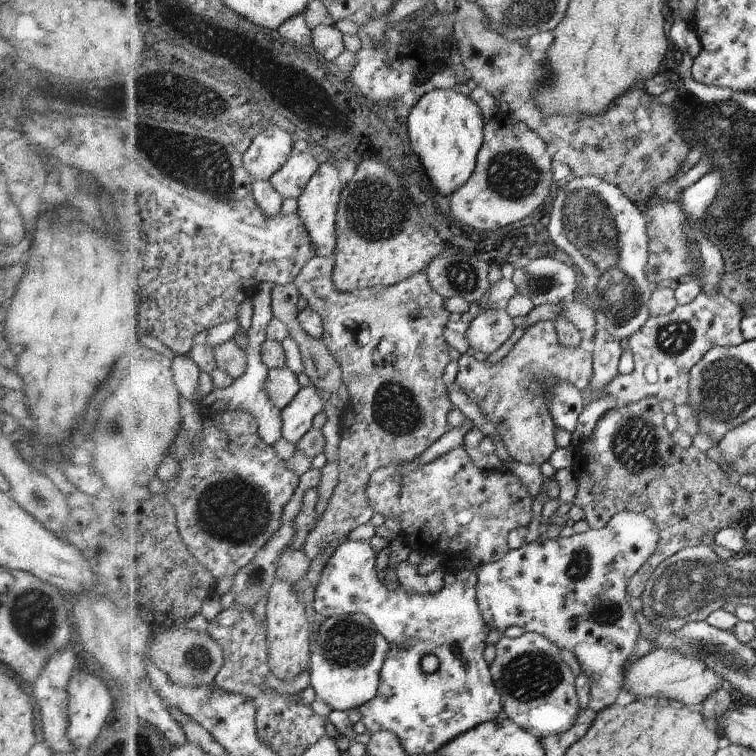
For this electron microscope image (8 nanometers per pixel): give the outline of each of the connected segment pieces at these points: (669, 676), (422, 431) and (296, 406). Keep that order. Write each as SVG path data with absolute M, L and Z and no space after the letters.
M657 649L651 652L648 656L644 656L644 660L632 664L624 673L624 678L624 689L637 699L676 702L683 705L702 703L716 690L729 688L726 680L720 674L716 674L704 662L704 658L696 654L686 654L684 657L678 650Z
M336 253L331 256L317 256L302 270L302 273L295 281L296 286L300 288L301 296L308 301L308 307L316 310L316 312L323 317L324 324L326 324L325 333L328 346L334 350L334 354L336 354L338 360L342 362L345 385L355 403L355 407L346 414L344 428L342 428L344 434L342 434L343 440L340 444L339 484L335 488L334 497L330 500L328 511L321 521L321 526L312 533L312 536L308 538L308 542L306 542L305 552L308 556L312 556L312 559L316 559L318 554L322 551L325 552L326 548L329 548L332 544L336 544L336 542L340 542L340 540L348 540L351 532L354 532L354 530L360 528L360 526L364 526L364 524L368 524L368 522L374 518L374 508L371 506L370 496L368 496L368 488L372 481L372 476L374 476L374 472L378 470L378 468L386 468L386 466L403 466L422 455L424 451L439 440L445 432L453 430L453 428L450 428L450 424L448 424L448 414L456 408L452 400L448 397L447 388L442 381L442 373L447 364L451 362L450 354L448 354L448 346L446 346L446 342L444 342L444 326L448 324L448 310L446 310L444 298L440 296L438 292L434 292L434 288L430 288L429 277L426 276L426 272L421 271L417 275L410 276L402 280L402 282L394 284L393 287L376 286L356 290L355 292L340 292L340 290L336 288L336 284L334 284L336 262Z
M313 383L303 387L296 400L284 409L284 437L296 446L300 444L314 429L314 420L324 406L326 402Z

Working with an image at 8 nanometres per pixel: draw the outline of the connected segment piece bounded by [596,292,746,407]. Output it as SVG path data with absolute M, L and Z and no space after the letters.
M701 292L694 298L690 304L684 306L677 305L670 314L650 316L646 320L641 331L636 332L628 338L630 350L634 355L634 370L631 374L616 376L608 386L600 388L596 398L604 398L607 395L614 398L620 405L639 402L648 397L657 398L659 401L670 400L676 407L687 405L690 399L690 372L697 363L705 357L705 355L714 348L714 346L739 346L745 343L745 338L742 337L741 320L742 312L740 304L734 304L722 293L708 296Z

